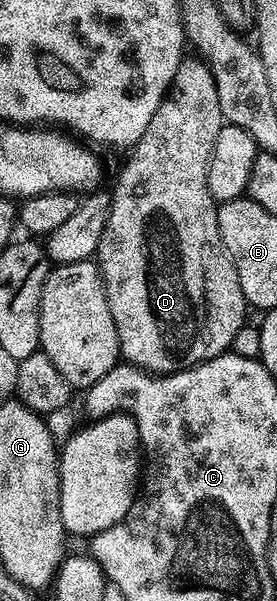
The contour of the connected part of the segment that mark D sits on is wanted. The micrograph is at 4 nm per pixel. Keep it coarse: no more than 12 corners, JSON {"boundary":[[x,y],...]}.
{"boundary":[[184,59],[99,243],[126,363],[222,356],[249,305],[207,167],[224,118]]}

